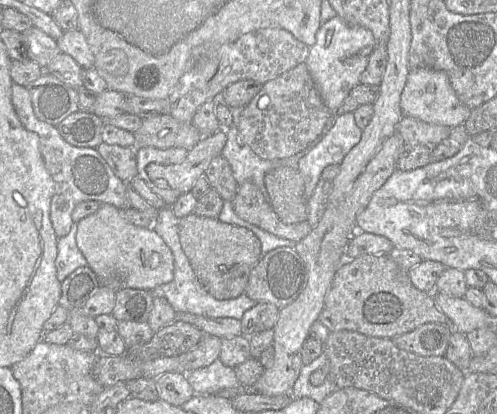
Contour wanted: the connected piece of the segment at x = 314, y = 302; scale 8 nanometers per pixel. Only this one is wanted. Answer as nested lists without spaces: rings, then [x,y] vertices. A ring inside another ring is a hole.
[[[396,131],[381,145],[378,152],[365,167],[349,191],[336,205],[327,205],[319,223],[306,237],[294,242],[294,249],[305,264],[306,285],[291,304],[280,309],[273,327],[274,363],[264,370],[262,376],[252,386],[251,391],[267,396],[277,396],[291,392],[303,366],[301,350],[309,337],[312,324],[318,320],[325,305],[325,299],[333,282],[335,273],[345,260],[345,251],[353,235],[357,232],[356,218],[368,205],[375,191],[380,189],[397,169],[397,162],[405,142]]]

